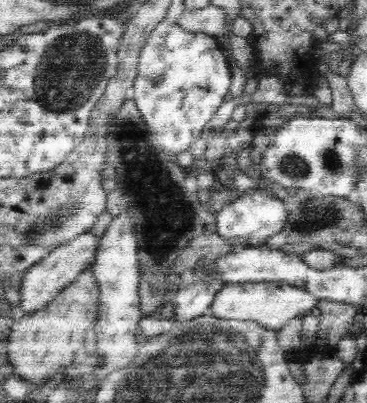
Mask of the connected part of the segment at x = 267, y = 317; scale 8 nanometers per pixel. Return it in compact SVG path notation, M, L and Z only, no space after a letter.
M261 281L261 283L225 284L215 295L210 305L212 316L225 320L259 323L263 328L279 330L291 319L300 317L318 305L319 299L306 289L282 281Z

